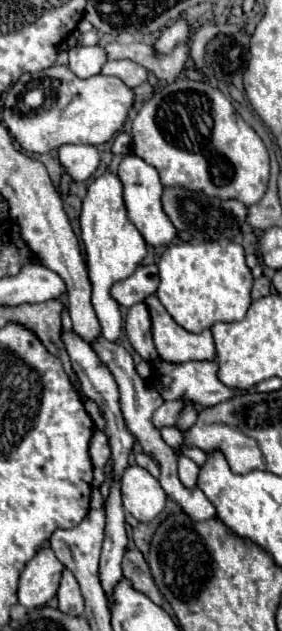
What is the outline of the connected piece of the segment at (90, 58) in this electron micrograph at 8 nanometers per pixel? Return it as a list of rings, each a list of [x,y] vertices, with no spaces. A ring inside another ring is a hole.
[[[75,46],[69,48],[69,68],[77,78],[89,78],[101,72],[107,54],[101,46]]]

